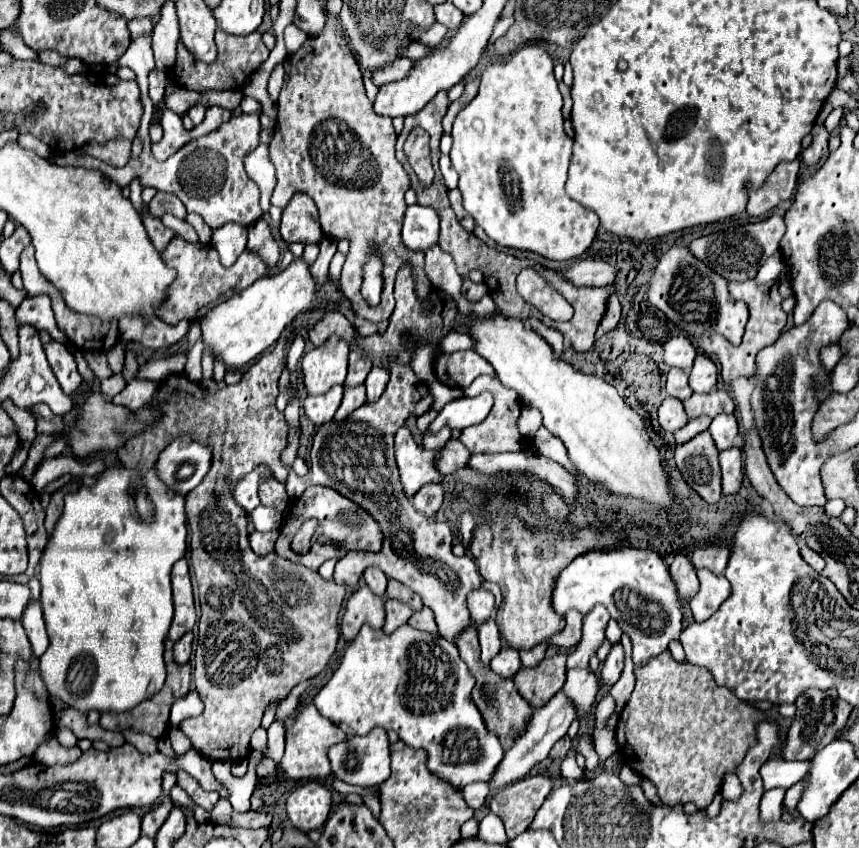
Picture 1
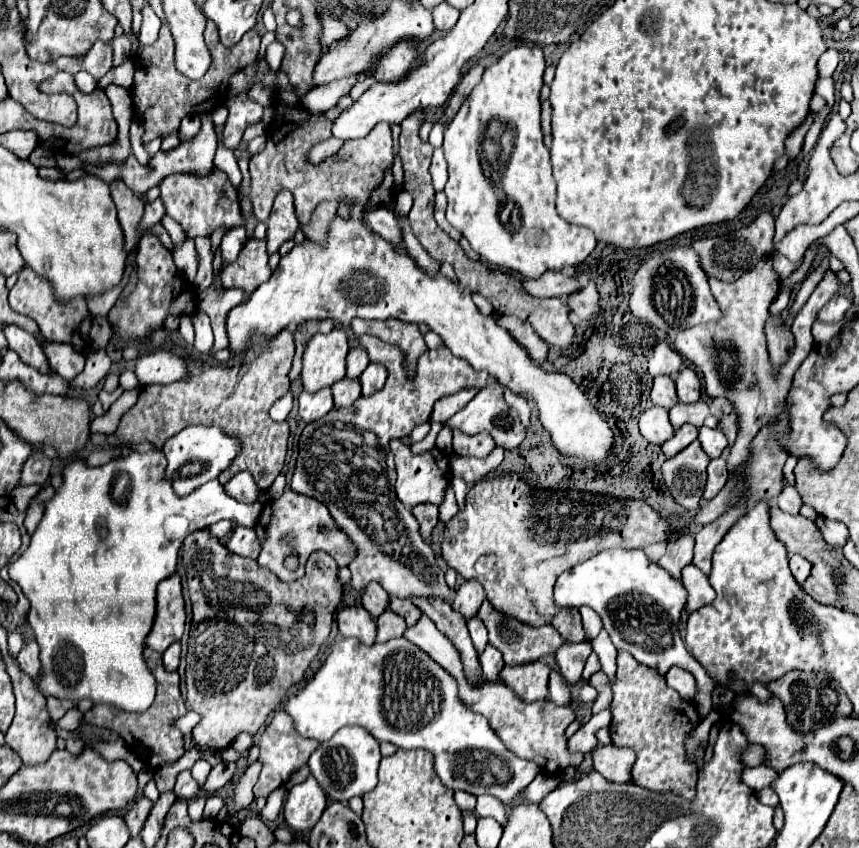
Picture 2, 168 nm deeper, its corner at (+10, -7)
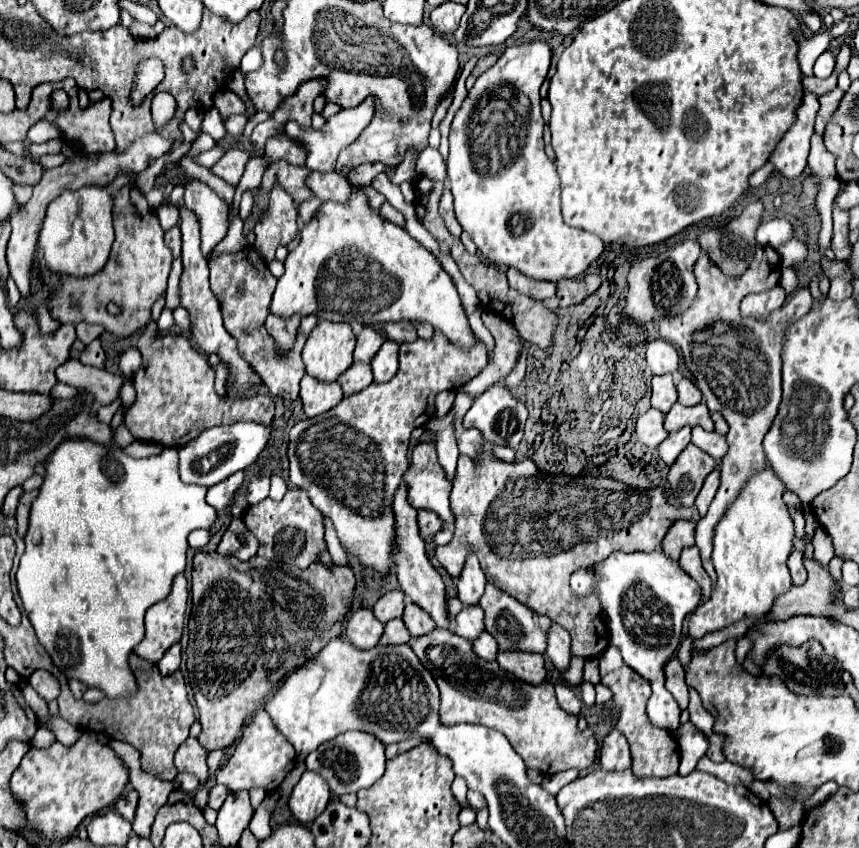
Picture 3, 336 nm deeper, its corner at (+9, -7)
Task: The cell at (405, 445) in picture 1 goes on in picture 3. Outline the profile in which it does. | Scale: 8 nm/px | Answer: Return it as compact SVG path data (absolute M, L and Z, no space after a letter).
M421 442L413 448L403 482L407 484L407 500L413 508L433 510L443 522L453 522L449 508L451 482L445 478L433 442Z

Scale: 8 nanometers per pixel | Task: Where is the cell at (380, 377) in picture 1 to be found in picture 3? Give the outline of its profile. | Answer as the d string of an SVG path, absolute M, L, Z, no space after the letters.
M391 340L383 342L383 346L375 354L375 358L371 360L373 382L383 384L395 376L395 372L397 372L397 348L399 348L397 342L391 342Z

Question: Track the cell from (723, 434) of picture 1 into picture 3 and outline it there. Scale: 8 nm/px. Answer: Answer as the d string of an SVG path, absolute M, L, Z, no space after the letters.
M699 426L693 428L693 438L691 442L701 448L703 452L707 452L709 456L713 456L715 460L721 460L725 454L727 454L727 442L725 442L725 436L721 436L719 432L707 432Z

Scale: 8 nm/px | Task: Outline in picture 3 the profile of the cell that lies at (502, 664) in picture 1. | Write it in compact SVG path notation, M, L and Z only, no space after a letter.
M483 632L475 642L473 642L473 652L483 658L483 660L495 660L499 648L495 644L495 638L489 632Z

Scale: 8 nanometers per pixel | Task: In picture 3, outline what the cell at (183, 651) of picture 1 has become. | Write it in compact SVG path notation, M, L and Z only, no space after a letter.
M173 644L169 648L169 652L165 652L165 656L157 662L157 668L159 672L163 672L163 676L167 674L173 674L181 664L181 646L179 644Z

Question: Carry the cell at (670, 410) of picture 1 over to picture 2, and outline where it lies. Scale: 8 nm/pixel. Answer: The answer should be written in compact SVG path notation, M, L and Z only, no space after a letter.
M650 406L648 410L644 410L640 416L640 434L652 444L666 442L674 434L674 428L668 420L668 410L658 406Z

